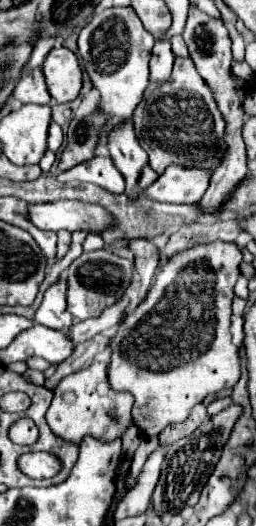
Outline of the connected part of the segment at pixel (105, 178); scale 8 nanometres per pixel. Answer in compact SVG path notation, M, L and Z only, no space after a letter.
M96 155L90 161L76 165L74 169L68 169L64 173L58 175L58 181L84 181L84 183L94 183L100 185L102 189L110 191L110 193L124 193L124 177L120 175L120 171L114 167L114 163L110 161L110 157L104 155Z

